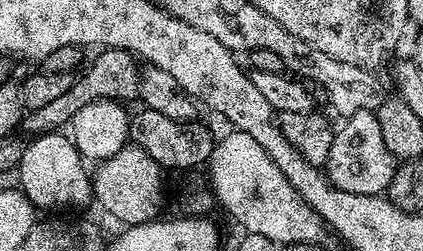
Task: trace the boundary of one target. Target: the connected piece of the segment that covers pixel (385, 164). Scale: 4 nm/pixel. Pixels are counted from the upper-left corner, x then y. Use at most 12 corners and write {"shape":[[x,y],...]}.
{"shape":[[377,115],[335,131],[324,165],[330,187],[383,195],[396,158]]}

